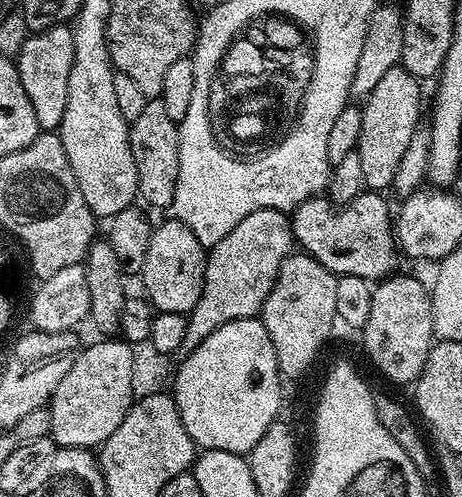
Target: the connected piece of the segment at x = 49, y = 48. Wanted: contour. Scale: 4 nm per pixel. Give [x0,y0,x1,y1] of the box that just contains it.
[17,23,74,130]

